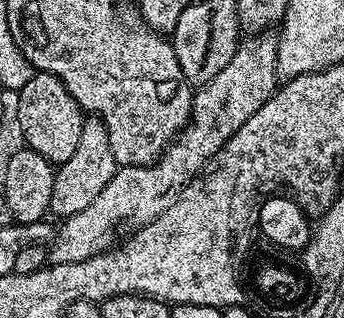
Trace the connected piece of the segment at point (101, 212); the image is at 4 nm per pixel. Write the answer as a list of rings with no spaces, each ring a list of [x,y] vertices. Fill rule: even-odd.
[[[263,32],[243,37],[236,56],[228,60],[228,65],[220,68],[220,73],[212,76],[212,80],[194,90],[190,120],[162,154],[149,166],[119,166],[112,180],[108,180],[100,196],[96,196],[88,208],[61,219],[62,227],[57,227],[54,240],[48,246],[49,265],[76,264],[76,260],[88,260],[102,254],[119,241],[118,234],[125,235],[139,226],[147,226],[168,212],[168,208],[176,204],[176,196],[180,196],[208,160],[224,148],[240,124],[264,108],[279,82],[277,33]]]

